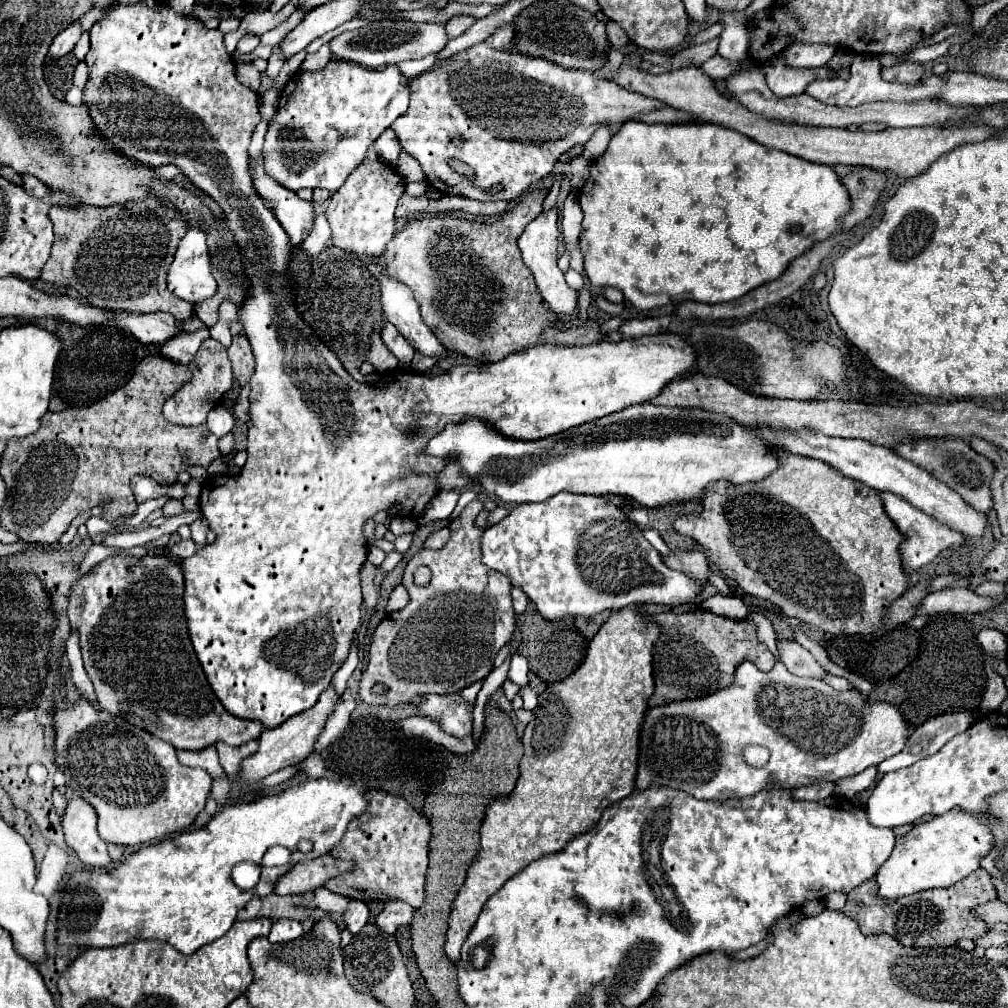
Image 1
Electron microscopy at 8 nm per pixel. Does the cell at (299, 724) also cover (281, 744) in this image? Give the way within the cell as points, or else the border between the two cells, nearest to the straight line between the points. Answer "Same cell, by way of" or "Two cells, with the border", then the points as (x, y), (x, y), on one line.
Same cell, by way of (290, 734)

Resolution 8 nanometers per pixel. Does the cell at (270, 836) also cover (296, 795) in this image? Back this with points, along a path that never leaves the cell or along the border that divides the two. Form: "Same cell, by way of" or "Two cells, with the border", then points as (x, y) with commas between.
Same cell, by way of (281, 814)

